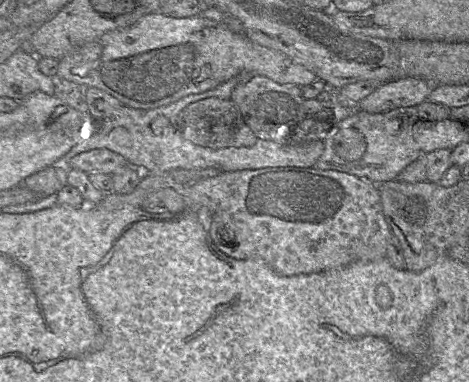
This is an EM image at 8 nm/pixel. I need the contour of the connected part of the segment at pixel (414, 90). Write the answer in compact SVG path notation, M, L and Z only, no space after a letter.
M403 77L383 83L357 106L372 114L403 107L417 107L428 99L432 89L433 85L423 79Z

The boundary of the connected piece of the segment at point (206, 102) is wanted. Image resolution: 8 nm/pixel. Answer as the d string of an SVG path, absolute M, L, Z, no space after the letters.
M207 98L192 103L179 114L178 125L184 139L195 145L212 149L251 147L258 141L231 99Z

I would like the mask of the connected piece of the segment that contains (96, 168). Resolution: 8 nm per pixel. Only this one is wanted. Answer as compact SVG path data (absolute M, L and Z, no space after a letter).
M105 148L77 154L70 160L72 169L84 171L87 174L98 172L113 175L126 166L129 164L123 156Z

